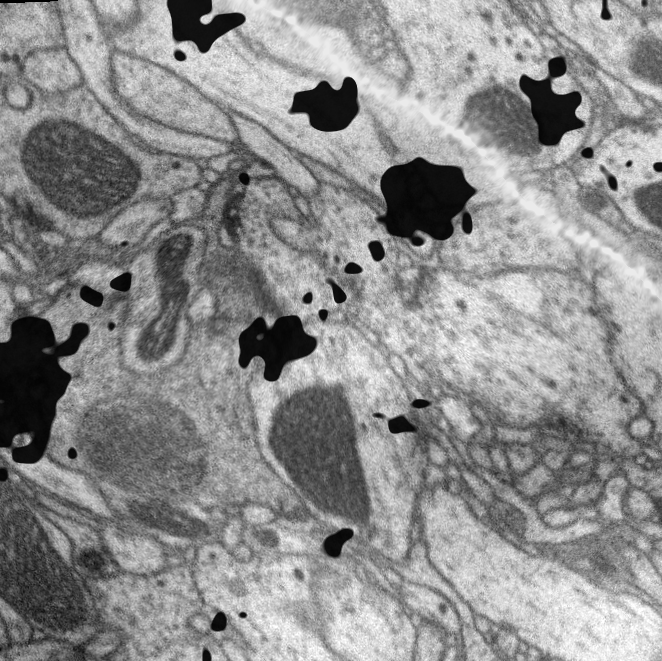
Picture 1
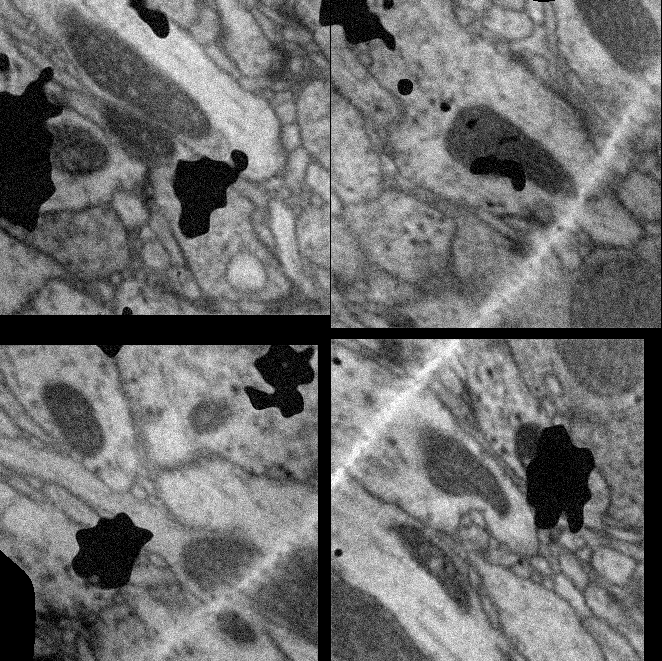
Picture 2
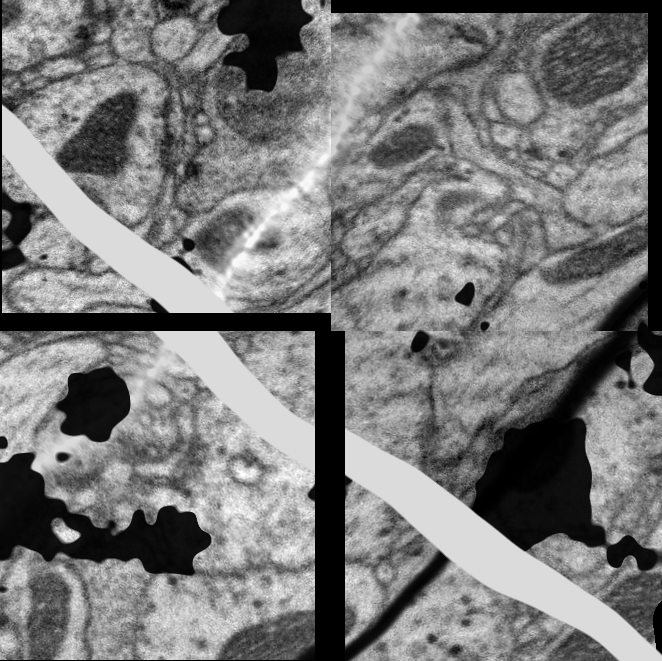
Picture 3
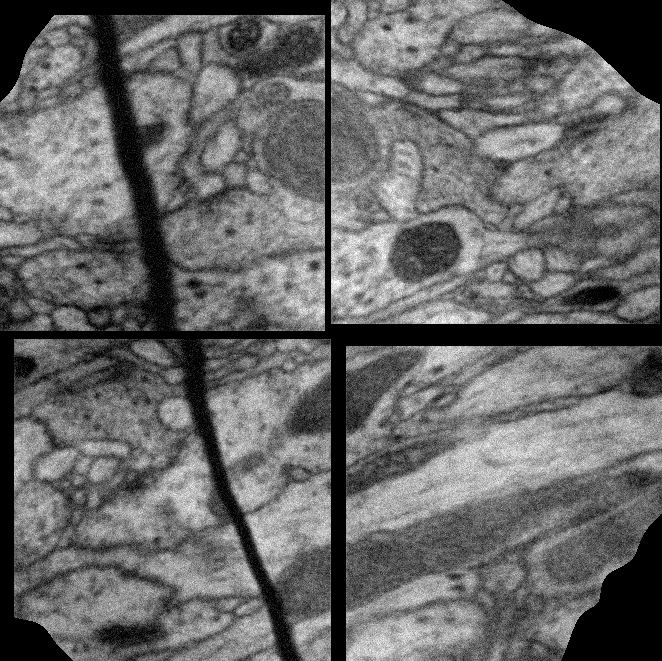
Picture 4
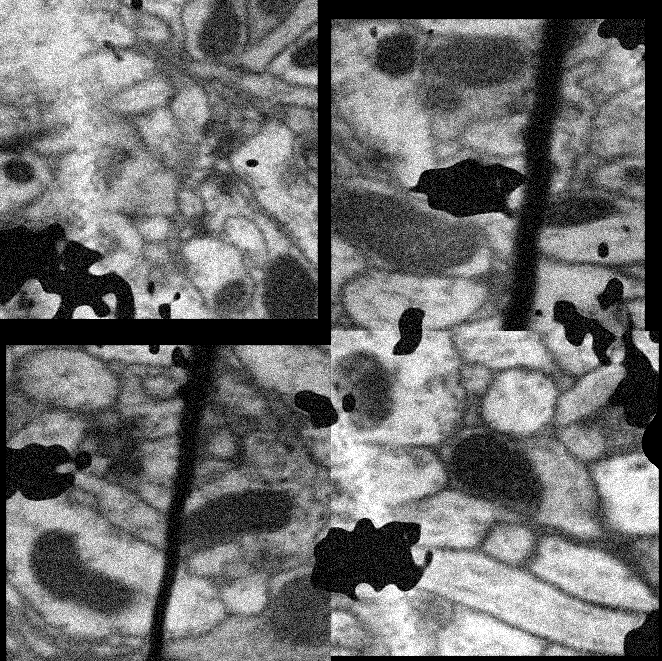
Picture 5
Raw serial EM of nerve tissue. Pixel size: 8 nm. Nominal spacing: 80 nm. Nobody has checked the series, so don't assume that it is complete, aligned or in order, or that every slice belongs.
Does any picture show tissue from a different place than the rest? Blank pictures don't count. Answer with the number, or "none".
5

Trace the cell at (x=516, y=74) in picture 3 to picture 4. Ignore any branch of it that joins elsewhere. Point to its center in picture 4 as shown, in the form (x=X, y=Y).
(x=528, y=265)

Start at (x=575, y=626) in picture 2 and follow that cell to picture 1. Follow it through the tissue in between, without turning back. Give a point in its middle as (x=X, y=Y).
(x=155, y=92)

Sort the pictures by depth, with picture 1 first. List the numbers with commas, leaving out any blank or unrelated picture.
1, 3, 2, 4

